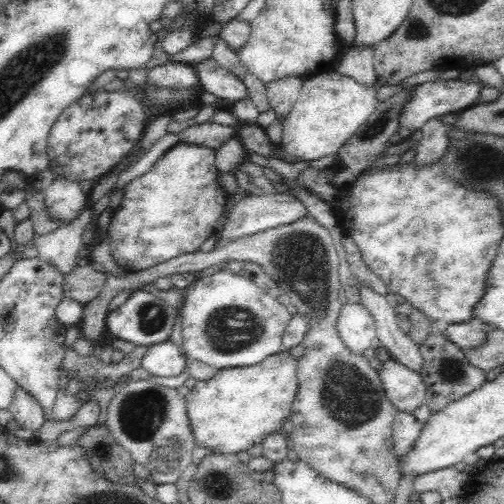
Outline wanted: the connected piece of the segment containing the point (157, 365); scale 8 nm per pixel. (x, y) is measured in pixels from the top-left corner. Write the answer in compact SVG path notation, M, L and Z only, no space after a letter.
M166 340L150 345L140 366L148 370L151 376L176 378L186 370L186 360L180 345Z

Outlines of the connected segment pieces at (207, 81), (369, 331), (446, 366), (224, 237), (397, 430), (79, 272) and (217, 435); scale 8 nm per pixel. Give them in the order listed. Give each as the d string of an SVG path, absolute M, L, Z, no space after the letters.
M205 59L192 65L200 86L206 92L230 103L239 101L247 95L244 83L215 60Z
M343 304L335 328L339 340L354 356L362 356L377 338L374 318L362 304Z
M434 329L429 330L428 340L420 346L420 354L424 357L424 368L421 377L426 387L425 405L432 413L446 408L450 402L474 392L486 381L484 371L467 364L463 349L452 344L444 332Z
M277 193L273 196L252 195L248 199L240 199L240 202L236 204L236 207L228 215L224 226L222 226L222 230L216 231L214 251L239 239L265 232L270 228L277 228L277 226L292 224L298 222L298 220L305 220L306 218L309 218L308 210L292 194Z
M400 411L396 413L392 427L393 450L396 459L406 459L409 451L414 449L416 440L420 438L422 428L423 424L419 423L413 414Z
M92 264L76 267L63 276L63 295L66 299L88 305L100 294L104 281L103 273L96 271Z
M282 349L258 364L222 369L210 380L197 381L185 398L196 444L216 454L235 454L280 432L298 394L298 360Z

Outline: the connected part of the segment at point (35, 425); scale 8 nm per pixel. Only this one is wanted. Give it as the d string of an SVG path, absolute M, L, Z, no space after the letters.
M17 385L14 390L14 400L8 409L14 422L22 430L36 432L44 424L40 405Z

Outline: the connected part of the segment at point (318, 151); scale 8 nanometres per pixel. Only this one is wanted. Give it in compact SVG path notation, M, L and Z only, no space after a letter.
M333 70L331 72L328 71L310 75L307 80L304 80L298 102L294 104L294 108L290 110L288 118L282 124L281 150L288 156L299 158L300 161L318 160L319 158L324 158L324 156L334 155L342 146L342 143L356 133L365 124L366 120L376 112L378 104L382 101L378 99L378 87L366 85L362 81Z

